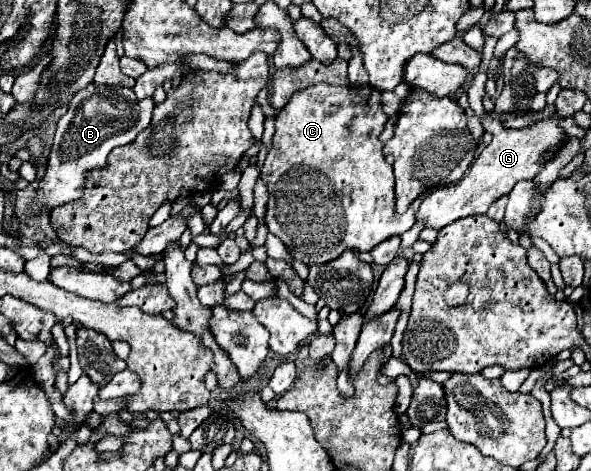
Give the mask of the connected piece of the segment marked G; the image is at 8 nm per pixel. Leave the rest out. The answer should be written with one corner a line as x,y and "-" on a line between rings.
492,36
484,37
484,47
482,51
482,62
478,74
473,79
473,85
468,89
469,106
478,115
478,119
482,123
482,127
486,132
493,135
492,143
488,147
484,147
480,151
480,155
474,159
474,163
468,167
468,173
446,187
438,187
432,189
424,195
420,209
416,213
418,221
426,221
426,227
432,229
442,229
452,221
458,221
462,217
468,215
478,215
478,213
486,213
488,207
502,195
508,195
512,191
512,187
522,181
522,179
534,179
550,161
546,157
546,153
554,155
560,151
564,139
568,137
566,131
560,127
560,123
564,121
558,113
554,113
548,119
538,121
536,125
528,127
528,129
505,129
500,121
496,121
485,114
482,98
485,94
485,83
488,79
487,69
493,57
493,52
498,39

